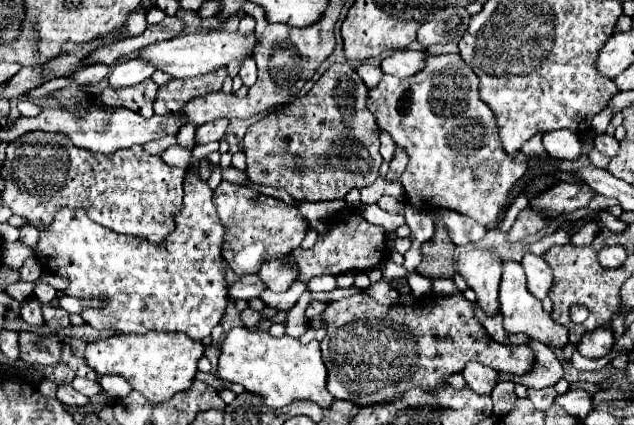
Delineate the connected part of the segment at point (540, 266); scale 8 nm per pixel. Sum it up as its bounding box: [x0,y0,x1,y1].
[521,253,553,299]

